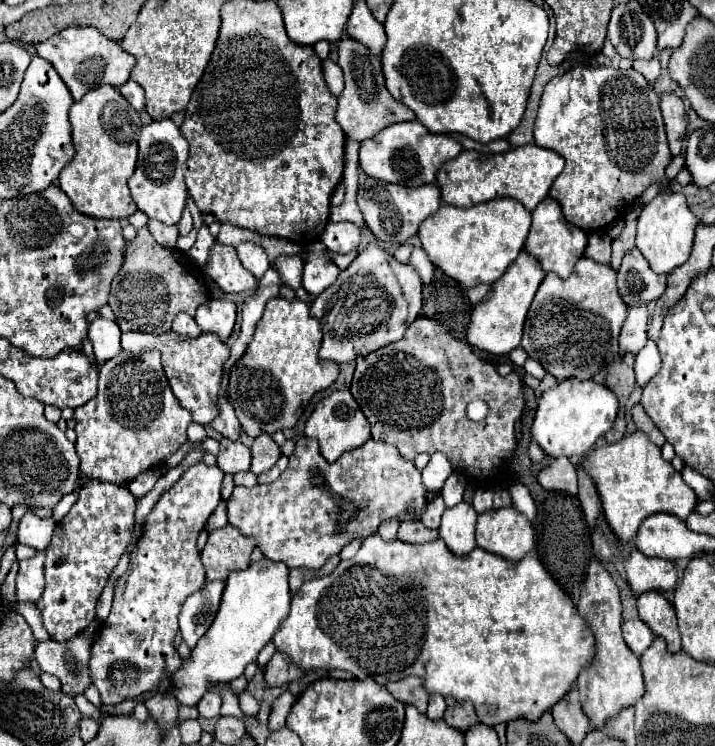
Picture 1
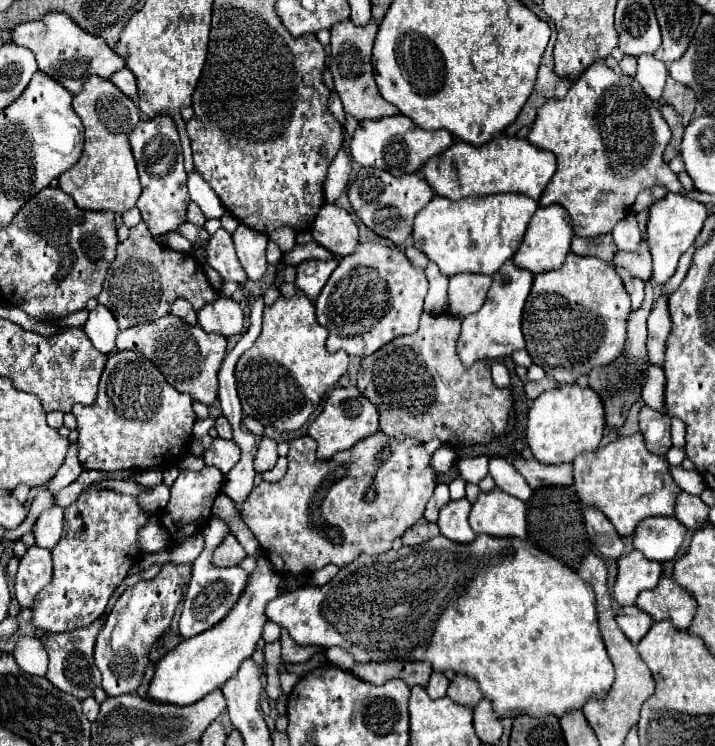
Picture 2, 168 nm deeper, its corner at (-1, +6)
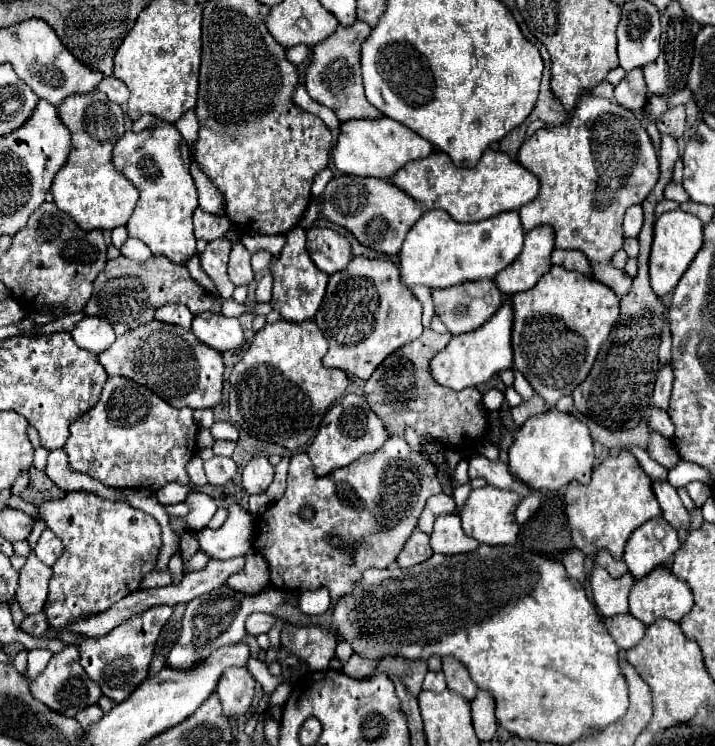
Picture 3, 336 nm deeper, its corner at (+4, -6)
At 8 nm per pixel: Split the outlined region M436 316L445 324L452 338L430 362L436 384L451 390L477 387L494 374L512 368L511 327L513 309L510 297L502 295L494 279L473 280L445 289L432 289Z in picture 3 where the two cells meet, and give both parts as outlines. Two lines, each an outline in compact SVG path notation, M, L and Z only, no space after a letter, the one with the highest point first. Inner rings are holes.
M494 279L473 280L445 289L432 289L436 316L445 324L451 335L461 335L480 328L489 321L503 305L504 295L495 285Z
M504 297L503 305L497 313L483 326L461 335L452 335L443 350L437 352L430 362L431 377L436 384L451 390L463 390L477 387L487 382L494 374L512 368L511 327L513 325L513 309L510 297Z

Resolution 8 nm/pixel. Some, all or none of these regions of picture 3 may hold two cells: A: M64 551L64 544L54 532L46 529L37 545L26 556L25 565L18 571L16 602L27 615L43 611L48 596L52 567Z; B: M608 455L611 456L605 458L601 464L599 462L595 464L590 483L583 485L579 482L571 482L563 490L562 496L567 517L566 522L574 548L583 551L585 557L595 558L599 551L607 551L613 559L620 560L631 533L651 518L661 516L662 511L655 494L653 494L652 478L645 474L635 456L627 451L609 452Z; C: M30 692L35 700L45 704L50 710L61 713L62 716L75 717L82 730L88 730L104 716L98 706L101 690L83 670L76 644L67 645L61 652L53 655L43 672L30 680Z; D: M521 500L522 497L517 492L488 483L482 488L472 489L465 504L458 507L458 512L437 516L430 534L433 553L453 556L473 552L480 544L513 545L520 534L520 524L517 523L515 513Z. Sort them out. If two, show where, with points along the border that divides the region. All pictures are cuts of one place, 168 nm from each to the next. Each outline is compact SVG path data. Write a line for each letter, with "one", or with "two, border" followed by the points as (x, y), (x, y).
A: two, border (31, 551), (46, 565), (51, 567)
B: one
C: two, border (97, 704), (87, 705), (73, 716)
D: two, border (456, 512), (463, 531), (480, 543)

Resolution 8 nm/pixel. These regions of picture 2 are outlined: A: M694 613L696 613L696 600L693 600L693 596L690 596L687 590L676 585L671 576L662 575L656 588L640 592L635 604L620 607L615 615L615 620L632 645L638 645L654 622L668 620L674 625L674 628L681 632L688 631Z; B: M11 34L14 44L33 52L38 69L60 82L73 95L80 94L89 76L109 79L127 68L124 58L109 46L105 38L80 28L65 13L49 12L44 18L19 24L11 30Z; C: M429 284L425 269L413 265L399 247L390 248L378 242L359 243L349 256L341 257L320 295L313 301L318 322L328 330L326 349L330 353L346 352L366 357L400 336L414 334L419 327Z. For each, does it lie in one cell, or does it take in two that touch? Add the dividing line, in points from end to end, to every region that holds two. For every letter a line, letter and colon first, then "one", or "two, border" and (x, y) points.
A: two, border (634, 604), (637, 604), (653, 622)
B: one
C: one

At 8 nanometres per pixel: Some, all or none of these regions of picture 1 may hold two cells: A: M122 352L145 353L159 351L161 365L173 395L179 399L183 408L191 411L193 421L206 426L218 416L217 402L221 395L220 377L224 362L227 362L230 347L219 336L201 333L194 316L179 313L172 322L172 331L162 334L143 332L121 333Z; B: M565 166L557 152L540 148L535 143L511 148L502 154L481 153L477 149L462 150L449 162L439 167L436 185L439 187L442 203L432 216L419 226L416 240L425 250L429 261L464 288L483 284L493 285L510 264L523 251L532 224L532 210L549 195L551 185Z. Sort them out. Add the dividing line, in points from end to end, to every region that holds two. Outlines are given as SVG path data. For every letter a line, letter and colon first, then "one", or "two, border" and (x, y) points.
A: two, border (172, 331), (192, 336), (201, 334)
B: two, border (442, 203), (466, 207), (494, 197), (506, 196), (517, 199), (531, 211)

